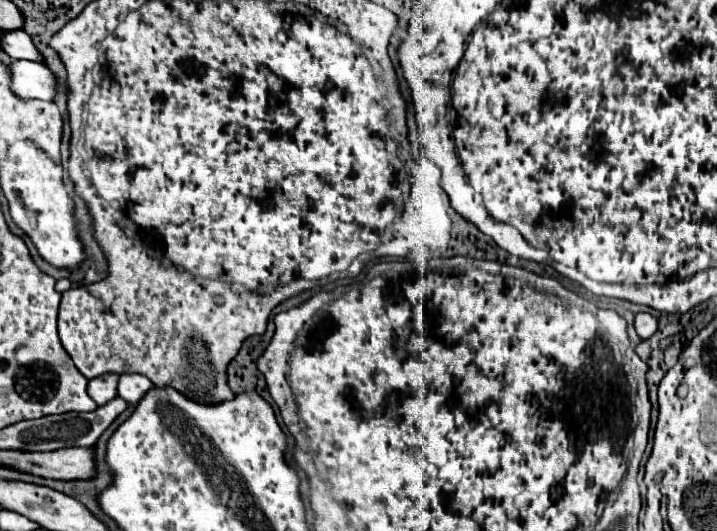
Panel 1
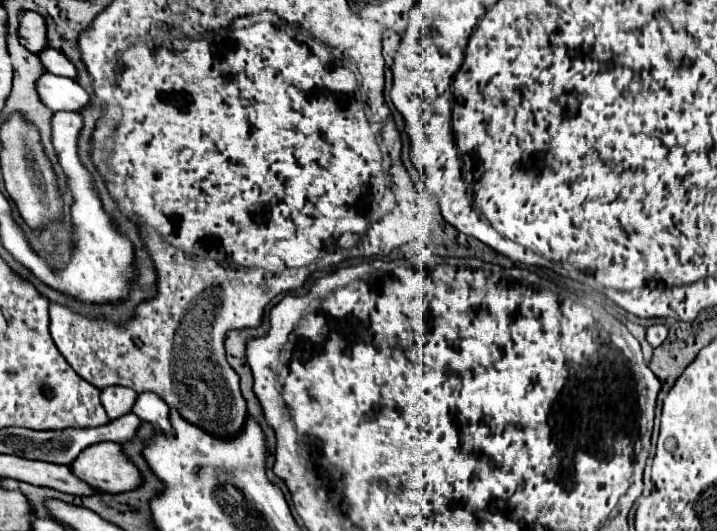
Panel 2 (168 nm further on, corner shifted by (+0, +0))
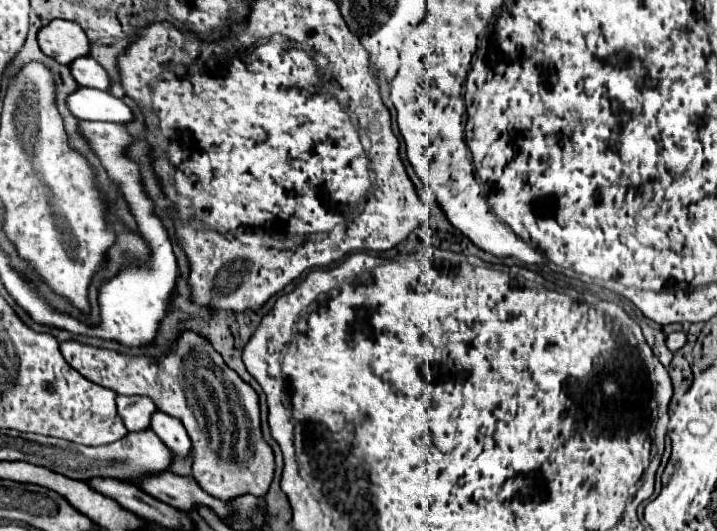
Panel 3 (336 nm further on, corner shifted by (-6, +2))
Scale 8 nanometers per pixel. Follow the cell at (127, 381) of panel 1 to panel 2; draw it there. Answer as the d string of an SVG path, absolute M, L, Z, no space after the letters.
M140 393L134 405L134 413L148 421L156 431L162 431L164 435L174 435L174 429L170 427L170 407L162 403L162 399L154 393Z

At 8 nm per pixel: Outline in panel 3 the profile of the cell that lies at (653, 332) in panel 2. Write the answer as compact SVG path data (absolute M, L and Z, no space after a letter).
M674 331L674 333L668 333L666 335L666 347L670 351L680 349L684 345L684 341L686 341L686 333L682 333L682 331Z

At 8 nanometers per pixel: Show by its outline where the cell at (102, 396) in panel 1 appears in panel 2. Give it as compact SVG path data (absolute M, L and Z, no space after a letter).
M106 387L102 389L102 405L110 419L118 419L118 415L128 415L134 407L136 391L126 387Z

